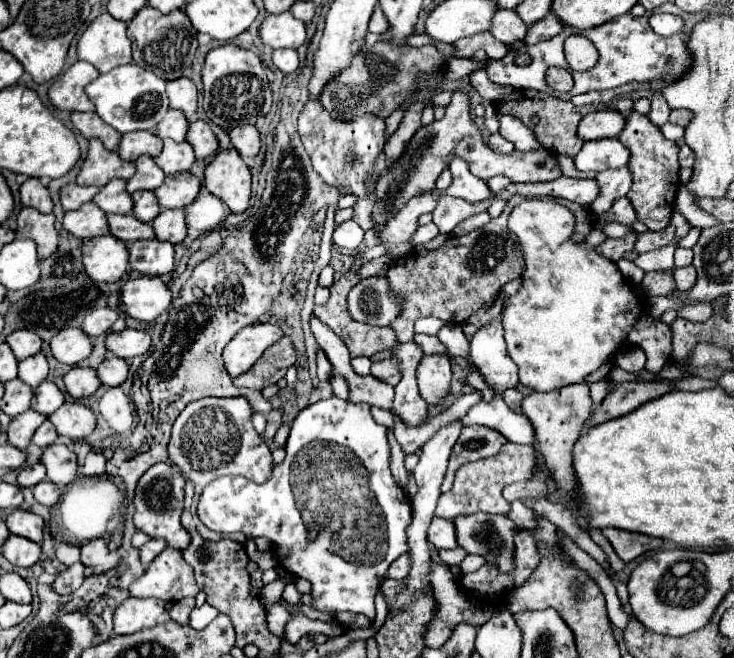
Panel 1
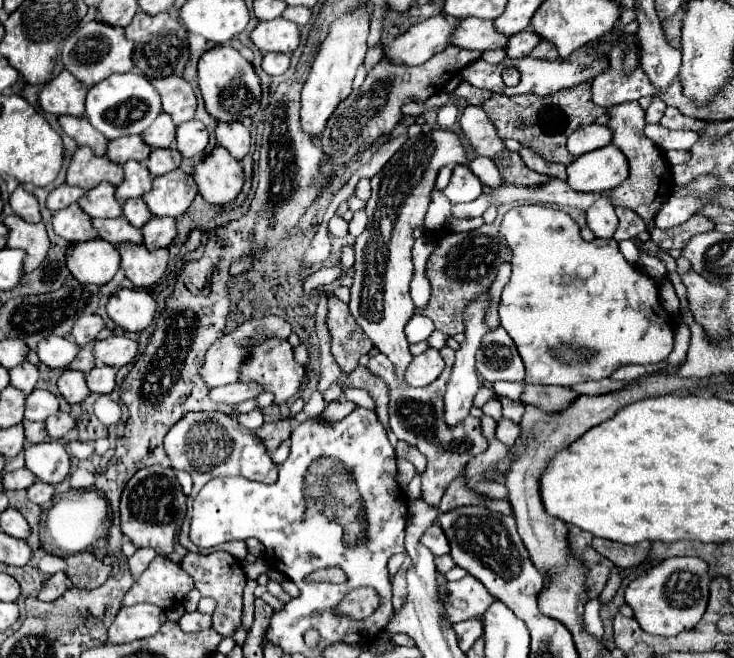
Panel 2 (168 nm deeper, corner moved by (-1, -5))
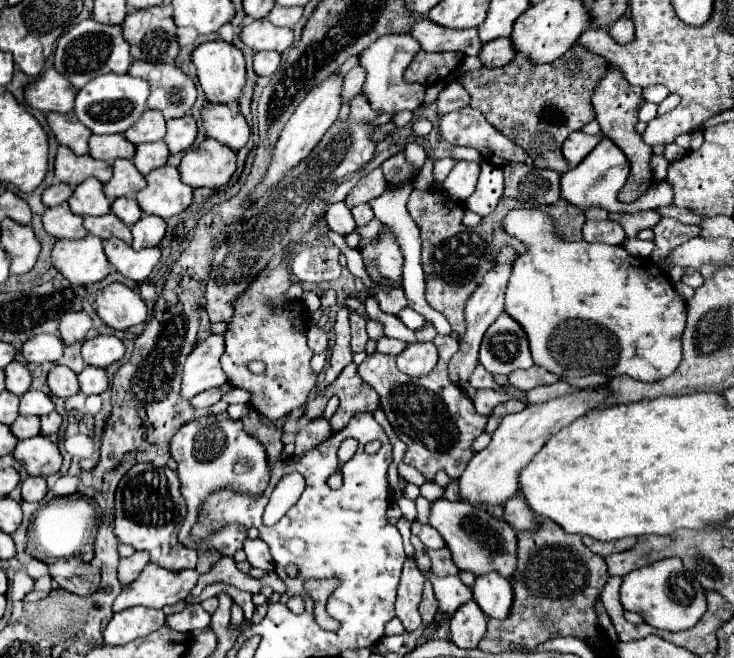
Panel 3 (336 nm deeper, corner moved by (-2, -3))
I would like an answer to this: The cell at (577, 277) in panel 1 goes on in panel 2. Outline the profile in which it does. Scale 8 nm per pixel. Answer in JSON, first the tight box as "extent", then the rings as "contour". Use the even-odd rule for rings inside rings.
{"extent":[499,205,673,387],"contour":[[[545,205],[509,209],[501,223],[501,235],[513,251],[513,273],[501,295],[499,319],[525,363],[525,383],[573,387],[583,381],[609,377],[621,365],[661,363],[673,351],[673,323],[661,307],[655,283],[623,259],[615,239],[593,239],[587,243],[571,215]],[[563,345],[589,355],[581,361],[565,363],[559,357]]]}

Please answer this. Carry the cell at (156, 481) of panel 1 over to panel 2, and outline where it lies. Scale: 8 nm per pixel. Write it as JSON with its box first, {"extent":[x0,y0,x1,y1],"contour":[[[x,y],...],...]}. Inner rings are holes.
{"extent":[121,465,187,561],"contour":[[[151,465],[137,471],[121,495],[121,531],[137,547],[153,547],[159,555],[181,561],[187,549],[179,545],[179,529],[185,517],[187,497],[171,467]]]}

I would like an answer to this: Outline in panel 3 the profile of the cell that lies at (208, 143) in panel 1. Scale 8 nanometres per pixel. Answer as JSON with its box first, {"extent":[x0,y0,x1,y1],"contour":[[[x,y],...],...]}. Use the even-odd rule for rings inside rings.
{"extent":[164,115,198,153],"contour":[[[184,115],[180,119],[168,119],[166,129],[168,131],[166,131],[164,143],[168,145],[170,153],[180,153],[180,151],[190,149],[198,133],[198,127],[192,115]]]}

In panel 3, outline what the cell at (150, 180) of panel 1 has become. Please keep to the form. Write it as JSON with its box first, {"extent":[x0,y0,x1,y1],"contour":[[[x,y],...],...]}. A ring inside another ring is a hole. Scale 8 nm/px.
{"extent":[102,159,146,201],"contour":[[[116,159],[112,163],[112,177],[104,183],[102,191],[110,201],[114,201],[118,197],[134,197],[136,191],[144,189],[144,185],[146,179],[142,173],[138,173],[132,161]]]}

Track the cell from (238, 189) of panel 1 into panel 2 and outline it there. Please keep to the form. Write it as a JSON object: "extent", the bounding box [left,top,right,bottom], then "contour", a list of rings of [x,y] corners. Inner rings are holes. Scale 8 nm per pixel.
{"extent":[193,147,245,205],"contour":[[[225,147],[213,149],[193,171],[199,195],[213,205],[227,205],[237,199],[243,189],[245,175],[237,159]]]}

